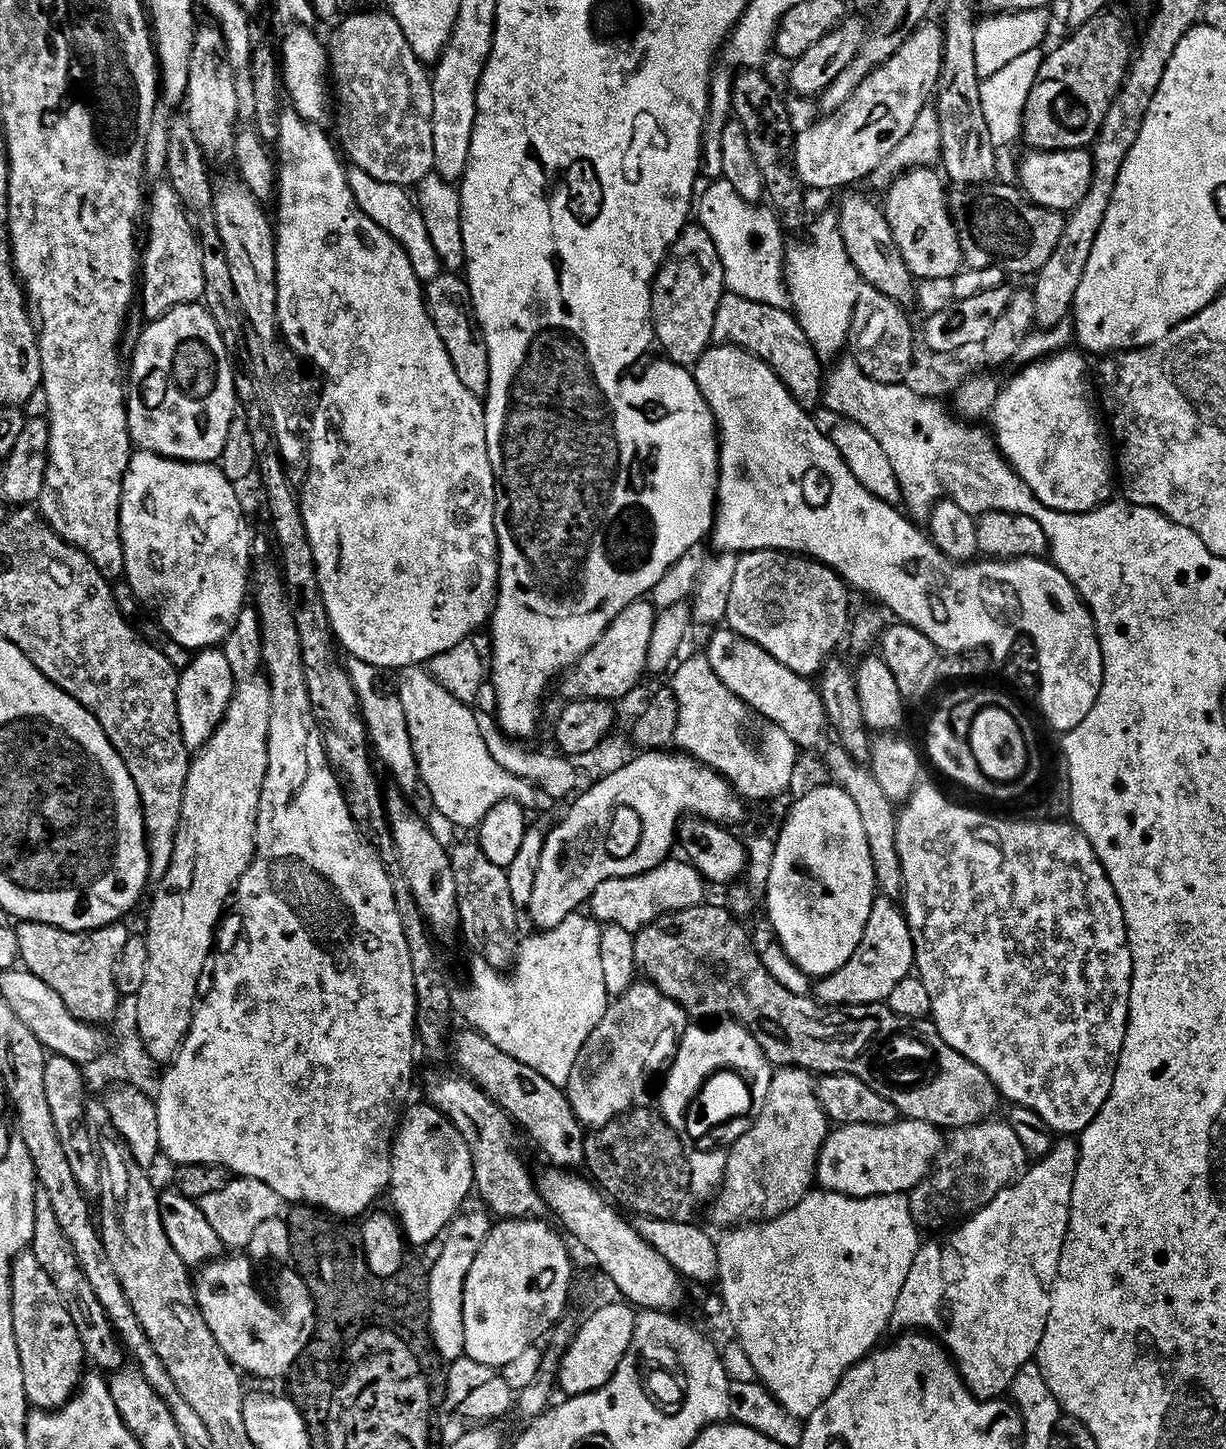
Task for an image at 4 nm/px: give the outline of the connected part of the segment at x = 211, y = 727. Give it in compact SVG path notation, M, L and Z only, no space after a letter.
M219 647L197 651L189 659L187 667L181 669L176 701L183 744L190 752L200 751L216 733L224 720L229 702L232 701L237 683L230 662L227 661L223 649Z

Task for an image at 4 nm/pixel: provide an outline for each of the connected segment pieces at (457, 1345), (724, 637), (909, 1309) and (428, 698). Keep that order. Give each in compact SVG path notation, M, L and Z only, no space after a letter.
M484 1210L479 1211L465 1211L463 1214L457 1215L456 1219L452 1221L446 1232L446 1239L443 1241L443 1244L445 1243L444 1249L441 1250L440 1257L432 1264L432 1273L426 1276L428 1323L432 1325L432 1341L436 1343L436 1350L440 1353L441 1361L444 1362L453 1362L464 1356L464 1343L466 1342L464 1287L466 1286L466 1274L470 1274L470 1266L474 1264L478 1250L486 1242L486 1238L494 1227L489 1213Z
M722 628L715 632L718 633L704 651L704 657L724 686L742 698L753 713L758 712L767 718L767 723L781 727L799 749L806 751L822 745L830 725L817 687L807 677L794 674L757 643L742 638L732 629Z
M1057 1143L1048 1156L1033 1163L1012 1187L1001 1188L982 1211L967 1217L957 1232L929 1244L928 1241L921 1243L906 1286L898 1294L891 1331L904 1334L909 1330L923 1330L935 1334L948 1349L968 1389L980 1400L995 1400L1011 1393L1012 1383L1022 1368L1037 1359L1050 1318L1052 1289L1056 1286L1064 1239L1068 1236L1079 1161L1080 1150L1075 1143Z
M423 667L409 668L400 680L398 695L406 714L408 733L420 767L423 787L428 787L432 804L452 824L460 828L479 829L494 806L515 802L531 810L538 792L533 785L507 773L494 762L475 722L476 712L460 703L444 689L437 677L424 673Z

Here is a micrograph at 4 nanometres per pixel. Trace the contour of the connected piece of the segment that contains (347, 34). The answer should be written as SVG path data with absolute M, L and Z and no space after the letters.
M387 11L364 12L349 20L339 21L340 29L330 44L330 76L334 81L334 92L340 95L340 113L336 124L340 127L339 143L348 151L347 159L357 168L364 168L378 182L397 184L399 188L411 189L420 180L434 172L434 98L429 69L410 50L402 26Z

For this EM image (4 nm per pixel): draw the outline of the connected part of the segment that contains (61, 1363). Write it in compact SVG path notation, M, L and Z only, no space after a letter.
M32 1251L21 1253L14 1260L12 1282L14 1334L25 1374L28 1403L36 1410L55 1410L67 1404L79 1389L80 1367L86 1364L80 1335L50 1274L42 1270L42 1262L38 1262Z

